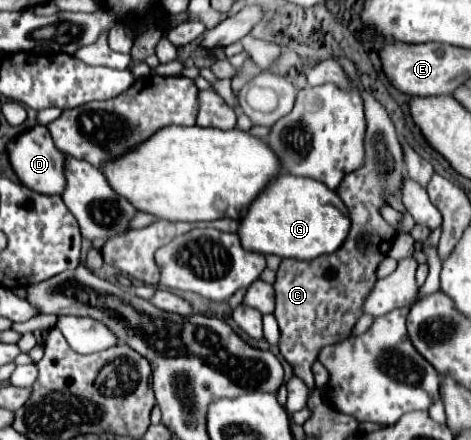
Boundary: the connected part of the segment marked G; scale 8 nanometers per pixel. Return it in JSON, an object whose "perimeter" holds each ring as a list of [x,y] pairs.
{"perimeter":[[[290,173],[274,179],[270,187],[266,187],[266,193],[262,193],[258,201],[254,199],[254,205],[250,205],[248,215],[240,221],[238,229],[244,249],[302,261],[312,261],[324,253],[338,251],[348,233],[350,211],[346,211],[338,193],[316,179]]]}

